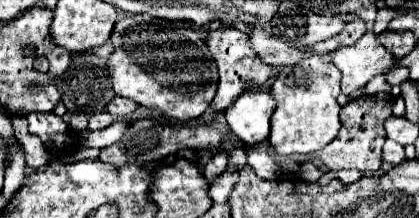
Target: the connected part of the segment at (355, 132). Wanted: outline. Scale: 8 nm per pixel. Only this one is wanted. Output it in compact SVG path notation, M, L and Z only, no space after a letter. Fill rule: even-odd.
M388 93L364 95L356 101L350 101L340 109L342 129L338 137L324 149L312 153L314 159L320 159L328 169L358 169L358 171L378 171L382 167L382 145L386 141L384 121L392 115L394 97Z

